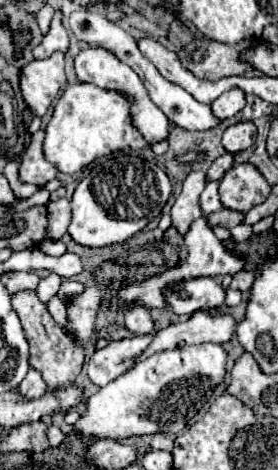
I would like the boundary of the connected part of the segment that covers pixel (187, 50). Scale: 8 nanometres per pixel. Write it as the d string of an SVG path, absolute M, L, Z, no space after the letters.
M205 37L193 39L177 53L181 65L191 71L199 79L217 81L223 77L239 75L239 77L259 77L261 71L237 61L241 49L253 45L255 41L241 41L237 45L225 45L219 41L209 41Z

